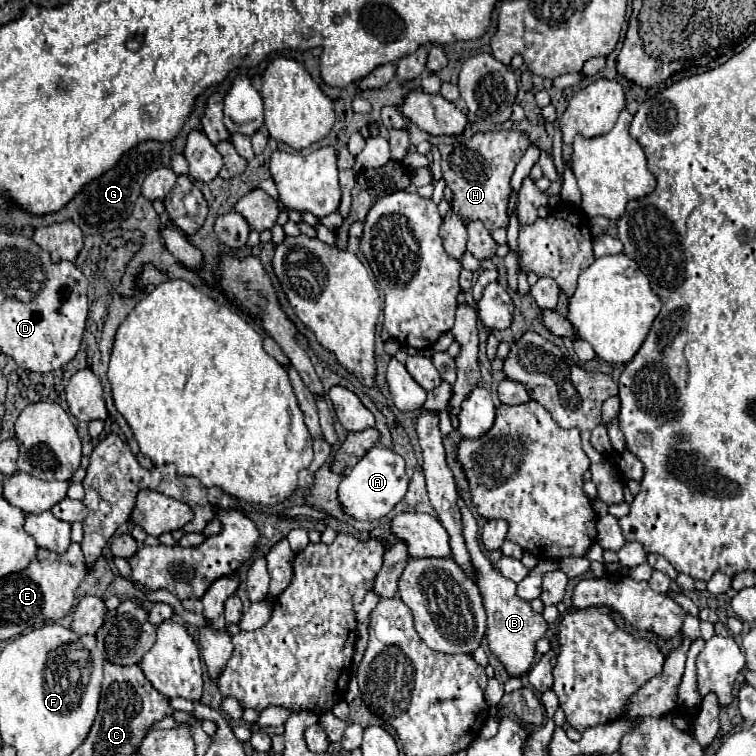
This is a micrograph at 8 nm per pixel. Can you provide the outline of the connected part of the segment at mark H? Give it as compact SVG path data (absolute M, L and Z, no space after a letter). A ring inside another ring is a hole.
M489 131L471 139L457 139L451 145L439 145L441 169L447 187L453 191L451 211L463 221L483 221L489 231L507 227L507 199L511 193L511 175L529 147L529 137L521 131Z

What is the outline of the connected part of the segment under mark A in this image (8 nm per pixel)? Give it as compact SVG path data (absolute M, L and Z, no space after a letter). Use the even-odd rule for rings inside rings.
M373 447L341 481L339 485L339 501L347 515L359 521L373 521L385 517L407 493L409 477L405 471L405 461L393 449Z

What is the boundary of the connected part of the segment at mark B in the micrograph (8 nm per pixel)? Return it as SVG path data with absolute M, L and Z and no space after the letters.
M459 495L459 499L457 499L457 505L459 505L459 511L461 511L461 523L463 523L463 539L465 539L465 545L467 545L467 551L469 551L469 555L471 555L471 565L473 565L473 569L475 569L475 577L477 577L477 587L479 587L479 591L481 591L481 597L483 597L483 607L485 607L485 611L487 611L487 641L489 641L489 649L493 651L493 655L503 663L503 667L507 669L507 673L511 675L511 677L521 677L521 675L527 675L529 671L531 671L531 665L533 665L533 659L535 659L535 643L539 641L539 639L543 639L545 637L545 633L547 633L547 621L543 619L543 615L541 613L535 613L533 609L531 609L531 605L529 605L529 601L521 601L521 597L517 597L517 591L515 591L515 583L513 581L509 581L509 579L505 579L495 567L493 567L493 563L491 563L491 559L481 551L481 547L479 547L479 535L477 535L477 521L475 521L475 517L473 517L473 513L471 513L471 509L465 505L465 501L461 499L461 495Z

